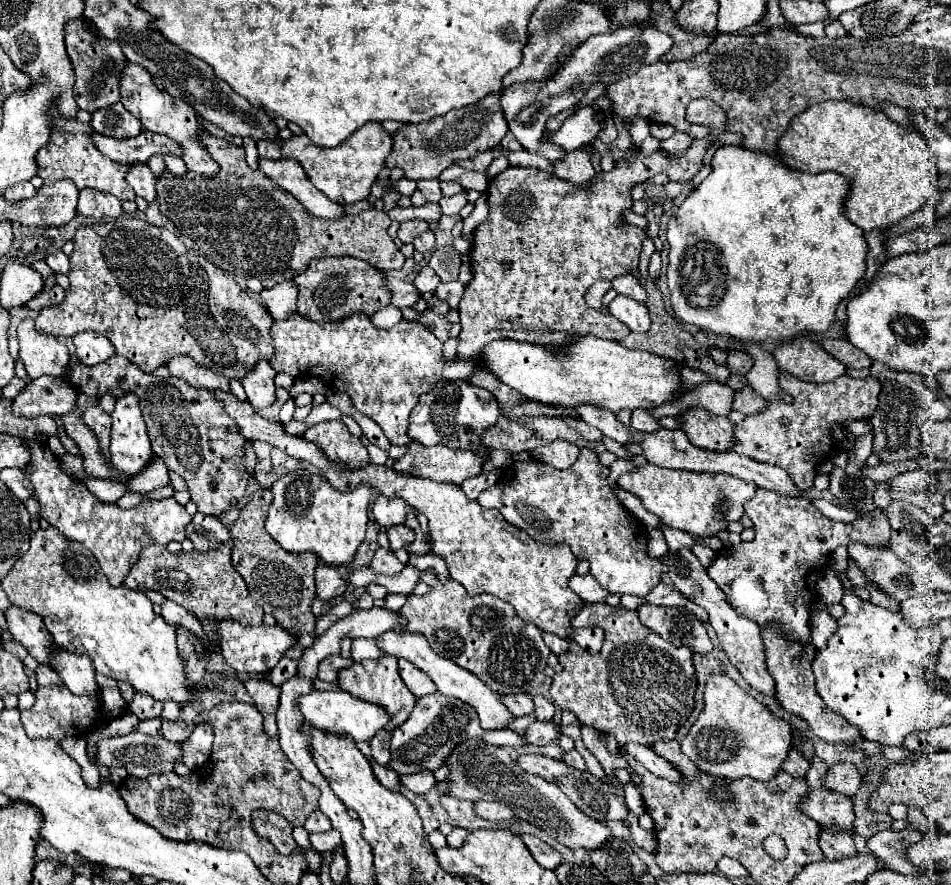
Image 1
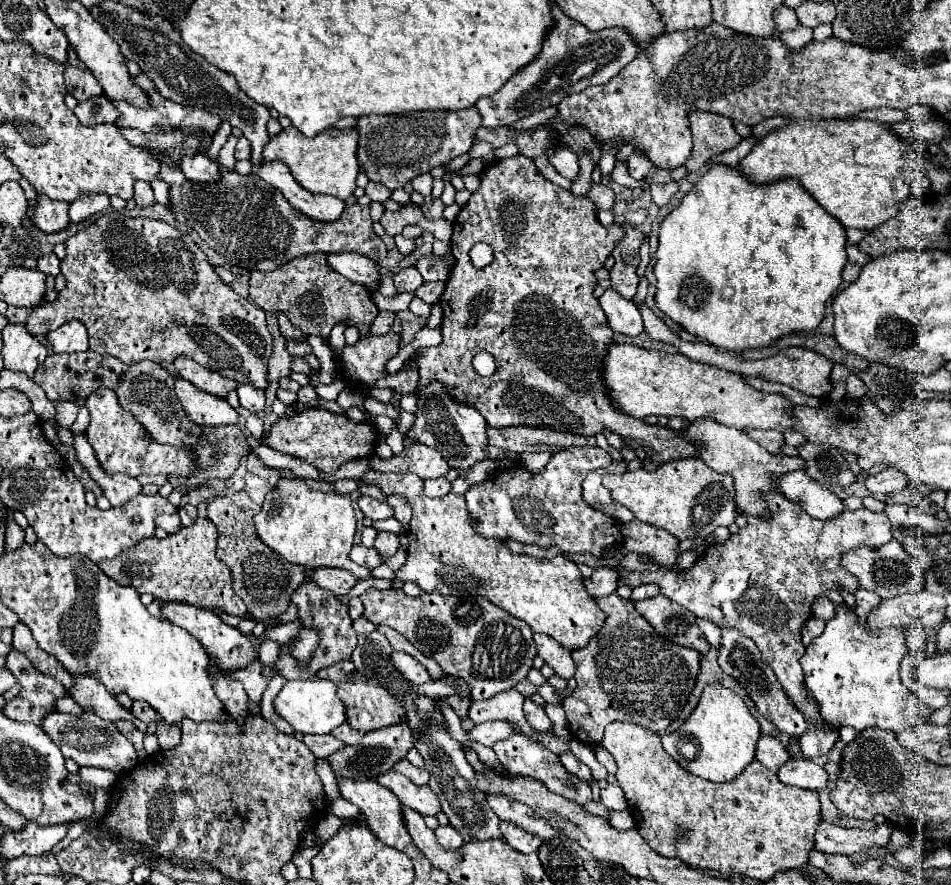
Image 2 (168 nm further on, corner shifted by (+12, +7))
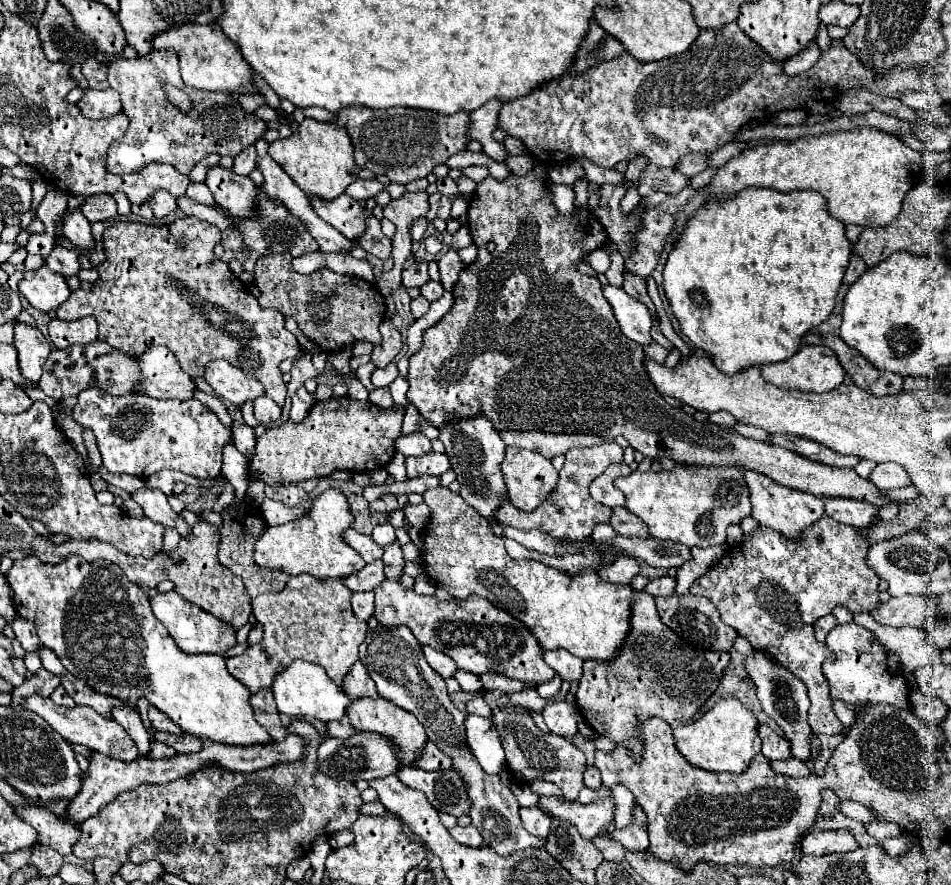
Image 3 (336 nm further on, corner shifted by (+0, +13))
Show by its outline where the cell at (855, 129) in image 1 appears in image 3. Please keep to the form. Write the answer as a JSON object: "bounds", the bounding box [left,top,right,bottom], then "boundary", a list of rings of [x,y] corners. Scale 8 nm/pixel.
{"bounds":[707,127,923,227],"boundary":[[[859,127],[859,129],[853,129],[853,131],[833,131],[833,133],[823,133],[823,135],[805,135],[805,137],[799,137],[795,141],[775,141],[775,143],[769,143],[769,145],[757,145],[757,147],[751,147],[751,149],[745,149],[741,155],[733,157],[723,169],[719,169],[715,173],[715,177],[711,179],[709,187],[707,187],[707,199],[711,199],[713,195],[717,197],[731,197],[735,195],[737,191],[745,189],[745,187],[771,187],[771,189],[779,189],[779,191],[791,191],[791,189],[811,189],[811,191],[819,191],[827,203],[829,203],[829,211],[833,217],[837,217],[839,221],[843,221],[845,225],[849,223],[855,223],[855,225],[861,225],[861,227],[883,227],[883,225],[889,225],[899,213],[901,213],[901,203],[907,195],[907,191],[917,185],[919,181],[923,179],[923,153],[907,147],[899,137],[891,135],[891,133],[885,133],[885,131],[879,131],[875,127]]]}

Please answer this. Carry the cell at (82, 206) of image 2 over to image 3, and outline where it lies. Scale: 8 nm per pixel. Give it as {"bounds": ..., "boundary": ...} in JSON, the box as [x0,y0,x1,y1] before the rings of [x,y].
{"bounds":[81,195,117,223],"boundary":[[[91,195],[81,205],[81,213],[93,223],[93,221],[109,221],[117,217],[117,203],[111,195]]]}

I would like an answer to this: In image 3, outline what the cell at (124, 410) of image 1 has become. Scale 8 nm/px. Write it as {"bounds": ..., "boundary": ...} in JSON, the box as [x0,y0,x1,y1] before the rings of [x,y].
{"bounds":[73,387,231,481],"boundary":[[[91,387],[79,393],[73,419],[93,429],[103,465],[109,473],[129,473],[141,479],[161,469],[177,469],[201,481],[213,479],[221,473],[221,449],[231,439],[231,431],[197,399],[177,401],[153,399],[149,395],[115,397],[99,391],[99,387]]]}

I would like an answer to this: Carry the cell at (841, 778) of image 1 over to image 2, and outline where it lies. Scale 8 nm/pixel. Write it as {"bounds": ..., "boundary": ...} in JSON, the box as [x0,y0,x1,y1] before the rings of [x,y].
{"bounds":[777,759,827,791],"boundary":[[[789,759],[777,771],[777,777],[785,785],[795,785],[795,787],[813,789],[813,791],[819,791],[819,789],[823,789],[827,785],[825,769],[815,765],[809,759]]]}

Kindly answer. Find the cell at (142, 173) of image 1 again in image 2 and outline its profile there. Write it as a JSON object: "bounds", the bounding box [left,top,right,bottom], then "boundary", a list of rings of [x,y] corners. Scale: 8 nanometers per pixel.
{"bounds":[135,181,155,209],"boundary":[[[137,181],[137,183],[135,183],[135,203],[137,203],[137,207],[141,207],[141,209],[155,205],[153,189],[151,189],[151,185],[147,185],[145,181]]]}

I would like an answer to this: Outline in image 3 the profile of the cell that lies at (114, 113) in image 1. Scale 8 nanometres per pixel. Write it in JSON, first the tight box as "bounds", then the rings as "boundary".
{"bounds":[77,89,121,119],"boundary":[[[85,89],[85,95],[77,105],[81,113],[89,119],[107,119],[121,111],[121,101],[115,89],[103,89],[103,91]]]}

